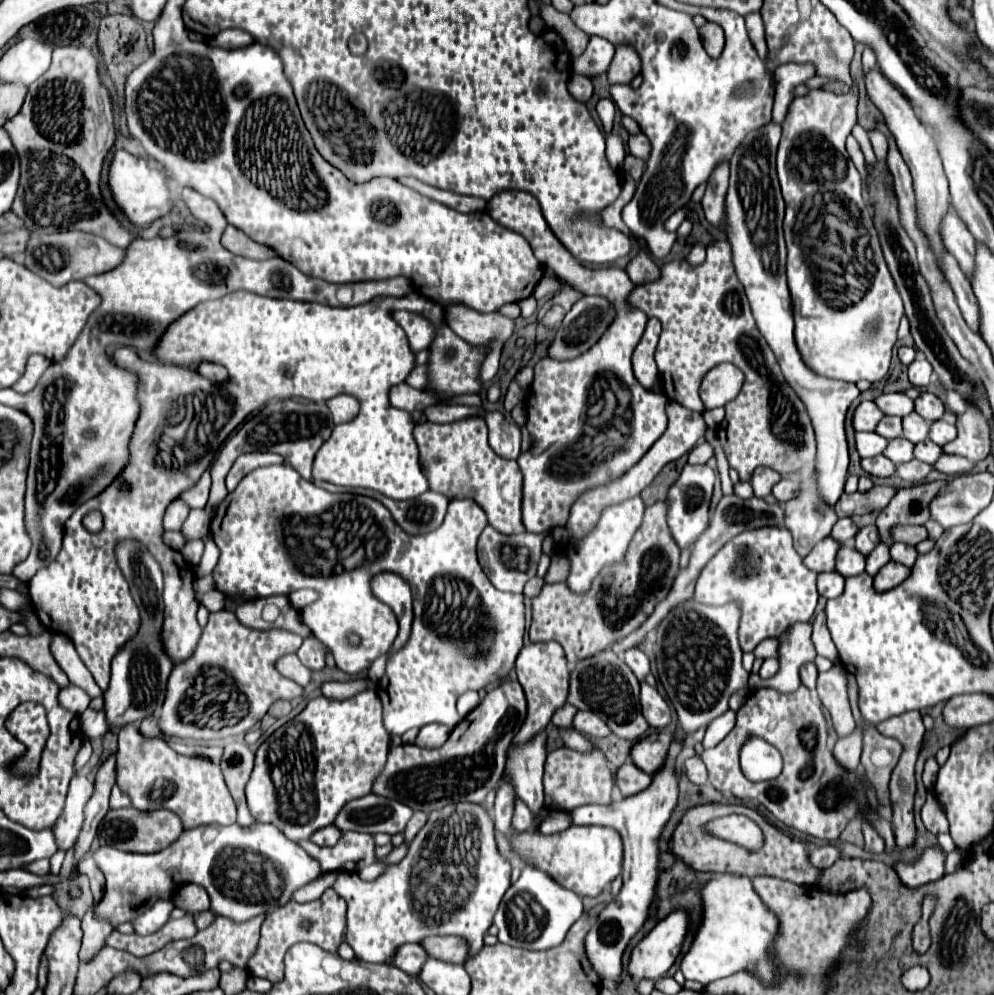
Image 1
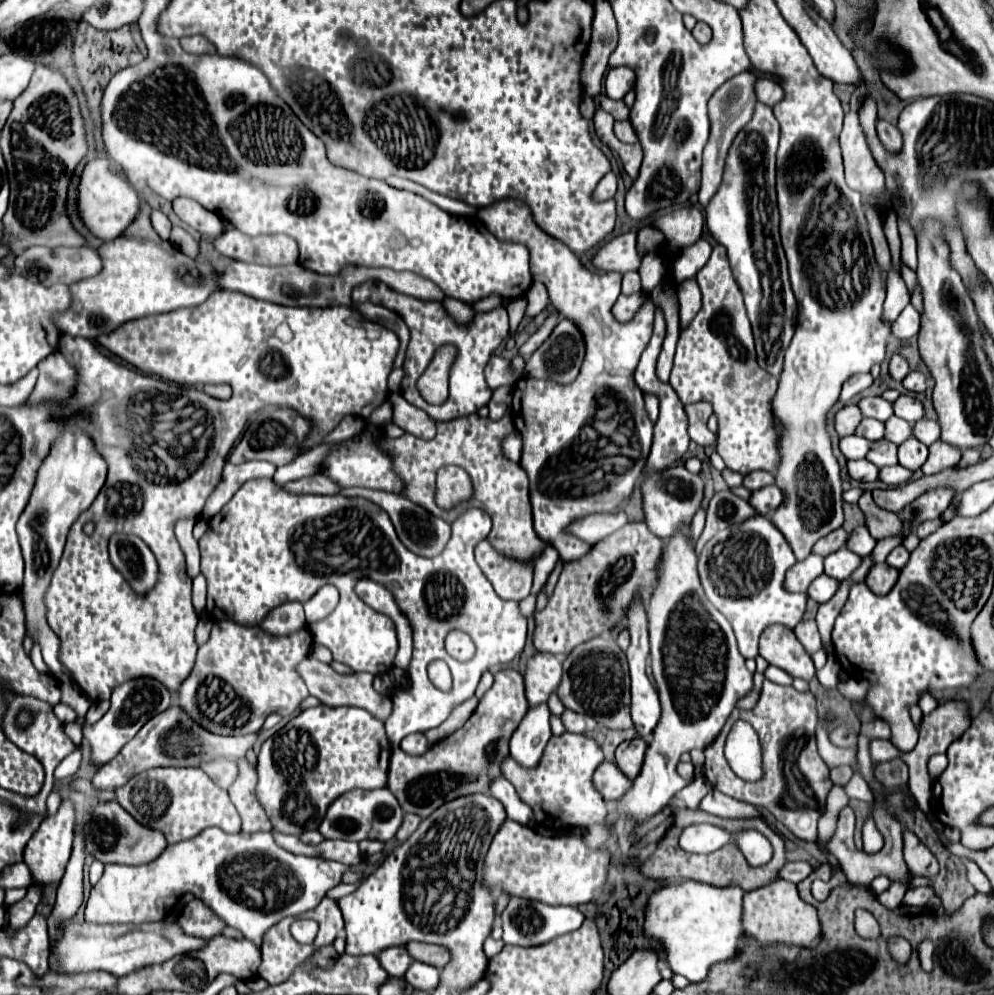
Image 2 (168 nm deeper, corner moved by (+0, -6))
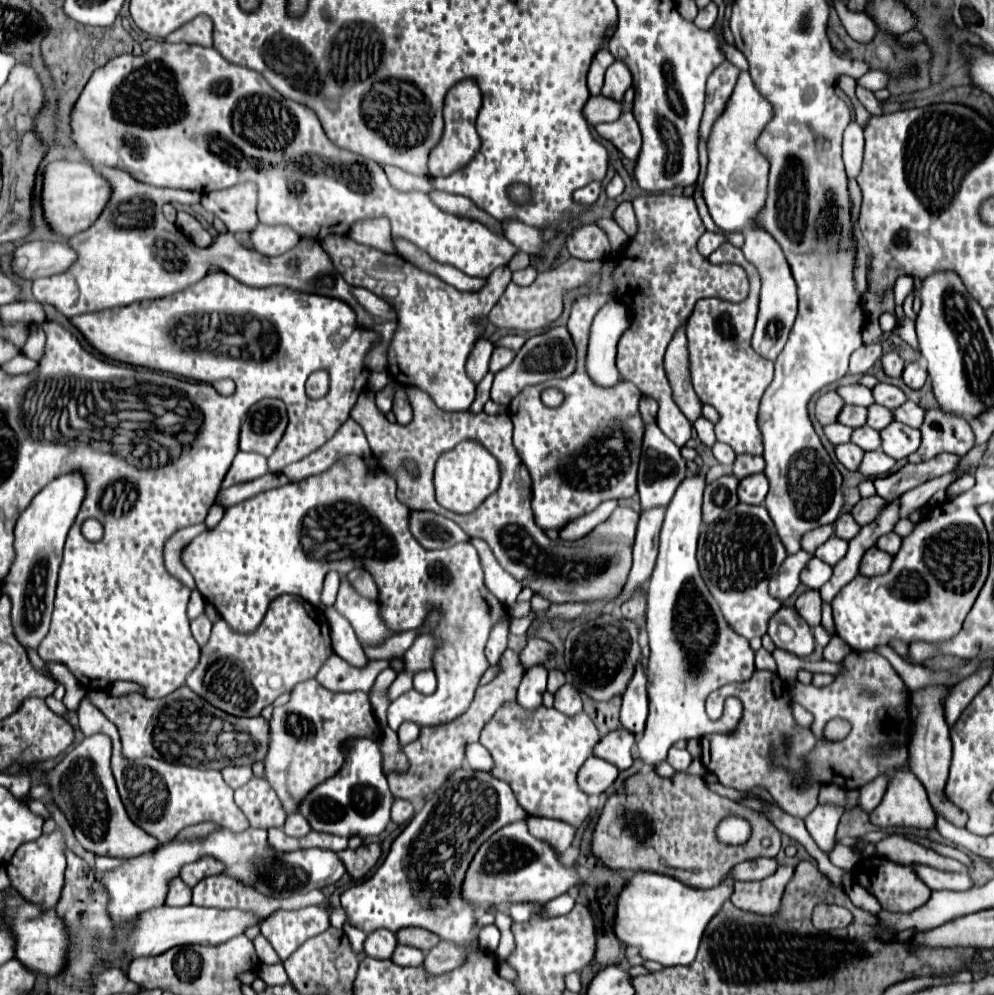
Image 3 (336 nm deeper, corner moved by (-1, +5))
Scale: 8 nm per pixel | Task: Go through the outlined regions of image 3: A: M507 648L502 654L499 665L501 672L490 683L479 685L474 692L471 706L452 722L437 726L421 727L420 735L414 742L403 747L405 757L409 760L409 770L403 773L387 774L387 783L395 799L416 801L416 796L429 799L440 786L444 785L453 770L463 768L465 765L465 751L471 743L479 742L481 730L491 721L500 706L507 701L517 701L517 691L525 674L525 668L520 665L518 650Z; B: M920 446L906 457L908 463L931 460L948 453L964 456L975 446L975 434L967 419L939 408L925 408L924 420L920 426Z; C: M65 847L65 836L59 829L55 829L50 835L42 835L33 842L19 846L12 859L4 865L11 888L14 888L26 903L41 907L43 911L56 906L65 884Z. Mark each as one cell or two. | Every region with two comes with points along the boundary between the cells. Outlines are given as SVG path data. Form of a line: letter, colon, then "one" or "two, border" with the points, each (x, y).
A: one
B: one
C: one

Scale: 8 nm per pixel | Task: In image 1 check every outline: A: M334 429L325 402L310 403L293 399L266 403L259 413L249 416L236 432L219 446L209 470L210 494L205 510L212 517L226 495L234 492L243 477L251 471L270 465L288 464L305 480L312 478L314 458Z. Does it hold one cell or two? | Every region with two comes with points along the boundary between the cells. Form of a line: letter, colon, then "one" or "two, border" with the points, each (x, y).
A: two, border (285, 462), (275, 452), (252, 451), (241, 454), (225, 475), (224, 485), (229, 492)

